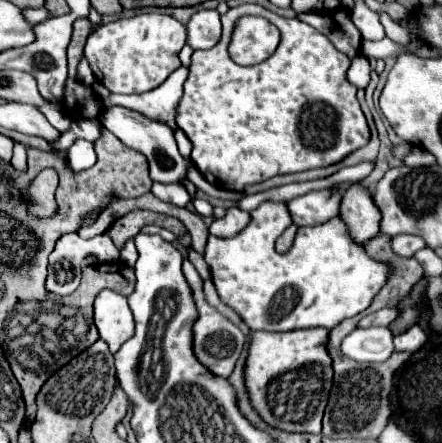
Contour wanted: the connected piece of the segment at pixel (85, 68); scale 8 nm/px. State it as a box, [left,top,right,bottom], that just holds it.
[78,57,96,85]

